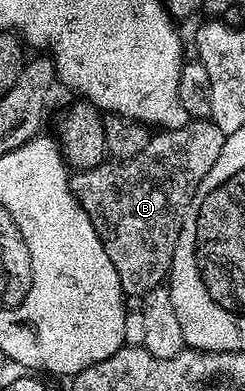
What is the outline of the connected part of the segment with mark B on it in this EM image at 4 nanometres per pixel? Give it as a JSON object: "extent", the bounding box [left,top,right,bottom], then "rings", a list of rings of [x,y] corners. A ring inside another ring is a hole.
{"extent":[70,118,225,297],"rings":[[[210,118],[190,119],[179,129],[158,130],[135,157],[70,174],[71,193],[95,225],[126,296],[143,297],[166,282],[187,209],[211,165],[219,161],[225,136]]]}

